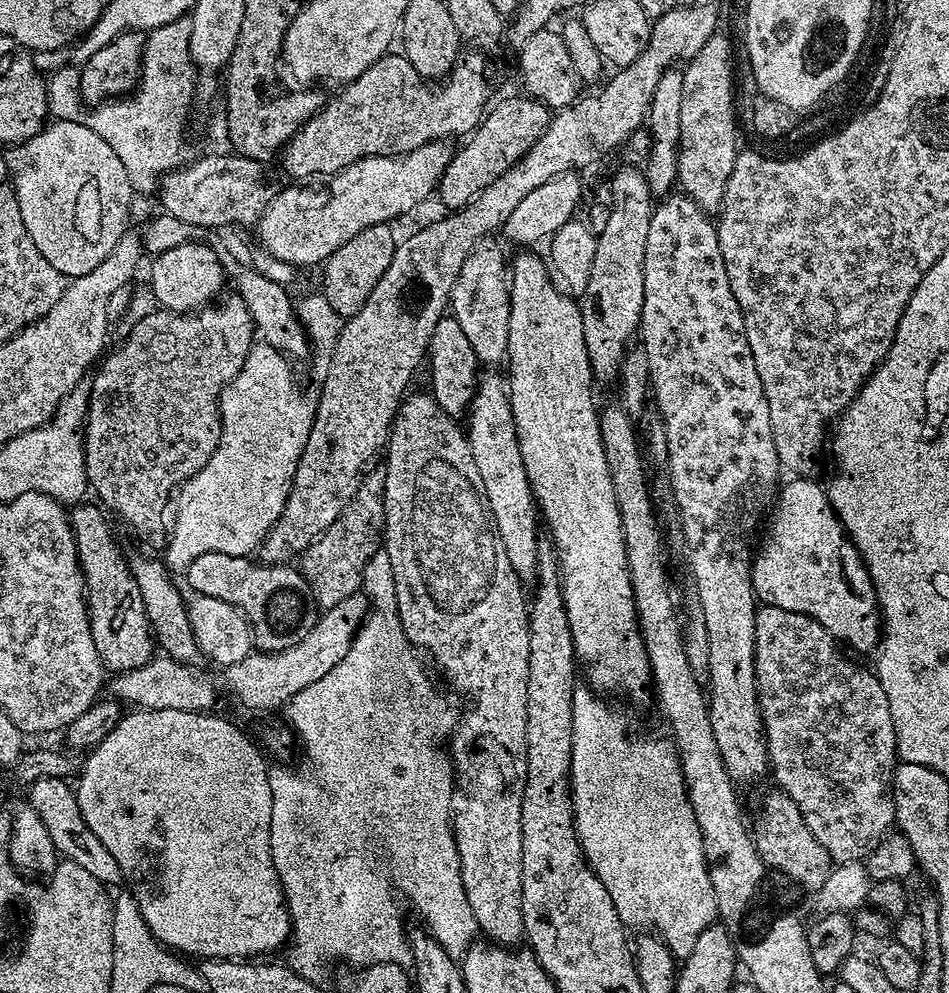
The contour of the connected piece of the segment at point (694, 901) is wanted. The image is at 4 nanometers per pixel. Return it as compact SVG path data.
M578 686L572 692L572 713L574 714L574 742L572 743L572 817L576 823L576 836L592 869L598 874L602 886L614 901L614 910L618 910L618 918L629 929L651 930L659 936L673 954L683 958L690 950L694 950L694 942L698 942L698 934L706 930L717 919L714 902L714 886L710 886L708 863L704 860L702 846L702 830L698 830L694 810L688 801L688 787L684 784L684 775L680 769L680 758L676 754L676 746L671 739L651 736L648 732L628 732L628 716L615 708L603 695L594 694L587 686Z

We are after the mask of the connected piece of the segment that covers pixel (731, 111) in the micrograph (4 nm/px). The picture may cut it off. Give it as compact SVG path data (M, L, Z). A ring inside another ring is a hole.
M717 34L702 46L695 59L689 61L683 69L682 82L682 130L680 131L680 157L678 158L678 174L676 179L683 195L699 206L707 214L719 213L724 204L726 184L730 182L730 174L734 170L736 153L736 128L738 132L738 117L736 101L732 92L732 44L723 34Z

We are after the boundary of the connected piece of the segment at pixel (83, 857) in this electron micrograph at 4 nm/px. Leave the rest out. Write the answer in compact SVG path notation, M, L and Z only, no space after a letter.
M42 776L32 783L26 793L28 793L27 803L34 810L34 814L42 818L42 826L46 826L50 842L54 842L57 853L63 859L78 863L102 885L112 886L124 880L114 854L110 854L110 850L106 850L106 846L98 842L98 834L94 834L94 830L86 826L86 818L82 818L82 810L78 810L76 789L67 779Z

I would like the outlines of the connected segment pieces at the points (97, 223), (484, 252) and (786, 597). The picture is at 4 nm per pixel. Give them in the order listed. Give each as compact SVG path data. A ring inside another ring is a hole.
M53 119L43 131L27 144L9 147L8 174L12 177L12 188L18 198L18 210L34 246L66 278L75 278L90 274L118 246L122 234L129 227L128 207L132 204L134 193L126 166L122 166L118 154L110 150L110 142L98 138L90 126L69 120Z
M481 242L473 248L462 266L462 274L458 274L458 282L454 282L454 290L450 301L451 319L462 326L470 346L474 346L474 354L481 365L503 365L508 358L508 343L510 342L510 312L512 310L512 277L510 264L504 261L504 252L493 242Z
M794 478L786 484L787 482L779 489L753 557L752 588L757 599L763 605L778 606L779 609L804 613L814 618L848 648L854 644L872 644L878 648L882 639L882 617L876 588L863 557L858 555L841 526L828 500L827 491L810 478Z

